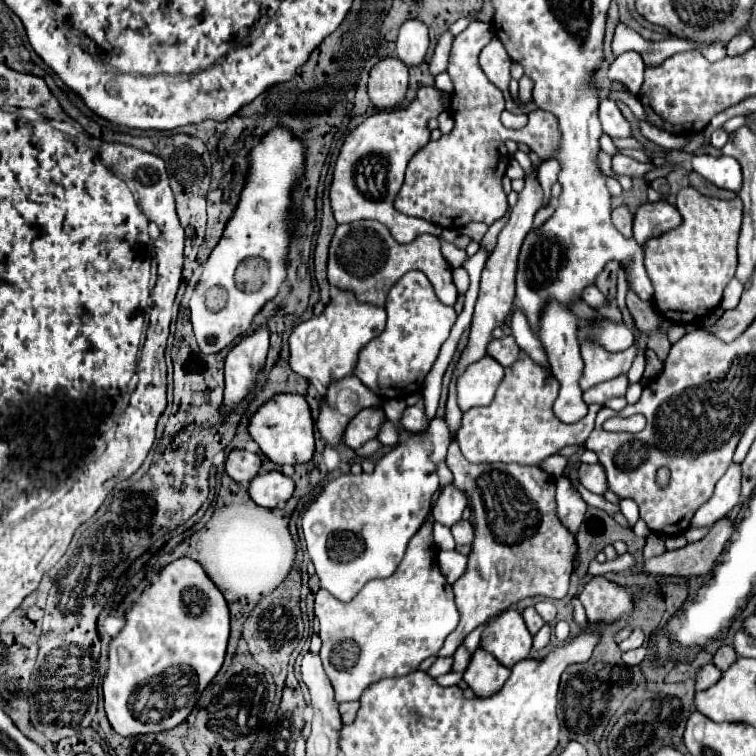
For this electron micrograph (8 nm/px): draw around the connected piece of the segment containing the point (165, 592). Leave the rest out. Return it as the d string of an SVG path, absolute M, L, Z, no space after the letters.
M183 557L169 563L159 573L159 579L127 611L125 619L127 623L123 631L111 641L109 647L109 671L103 681L107 719L121 737L171 731L189 717L195 709L197 697L213 681L225 661L229 641L227 601L213 581L209 581L201 565Z

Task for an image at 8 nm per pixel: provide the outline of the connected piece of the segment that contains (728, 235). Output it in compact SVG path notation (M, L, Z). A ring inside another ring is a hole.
M687 187L677 195L677 209L683 217L683 225L643 245L645 269L655 287L653 301L661 315L675 323L697 323L717 309L725 285L735 275L743 203L739 197L721 201Z

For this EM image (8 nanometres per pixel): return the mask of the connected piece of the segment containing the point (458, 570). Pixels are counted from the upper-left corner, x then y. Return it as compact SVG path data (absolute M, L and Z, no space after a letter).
M439 551L439 569L449 583L457 581L457 577L465 573L465 565L467 565L467 557L459 555L457 551Z

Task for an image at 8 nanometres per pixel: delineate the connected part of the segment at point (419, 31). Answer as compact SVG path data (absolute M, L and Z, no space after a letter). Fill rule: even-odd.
M411 19L405 21L399 29L399 39L397 39L397 57L413 67L413 65L421 65L425 55L429 49L429 35L427 35L427 25Z

